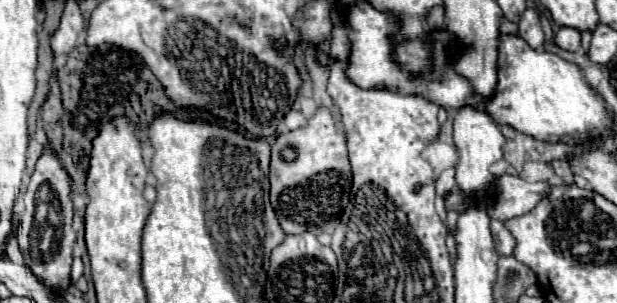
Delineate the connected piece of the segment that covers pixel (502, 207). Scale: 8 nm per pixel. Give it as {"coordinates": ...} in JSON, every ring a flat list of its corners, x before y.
{"coordinates":[[500,175,496,179,498,199,490,207,490,217,508,221,512,217,524,215,538,205,550,193,552,185,548,181,526,181,518,175]]}

